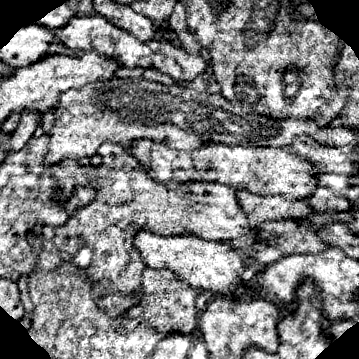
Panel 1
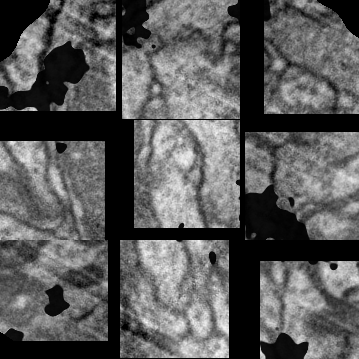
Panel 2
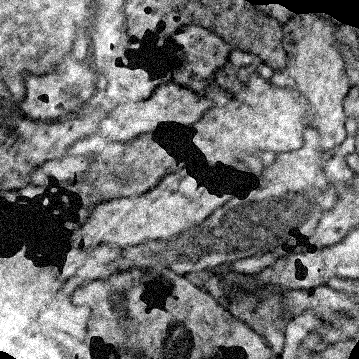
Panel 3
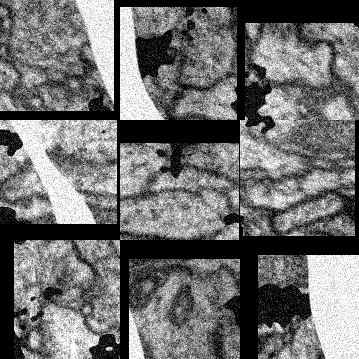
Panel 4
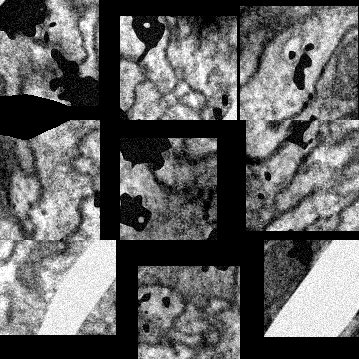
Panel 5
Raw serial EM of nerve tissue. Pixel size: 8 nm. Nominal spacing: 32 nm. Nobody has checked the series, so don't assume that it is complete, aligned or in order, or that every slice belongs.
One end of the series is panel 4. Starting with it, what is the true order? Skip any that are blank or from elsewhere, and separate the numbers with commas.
4, 1, 2, 3, 5

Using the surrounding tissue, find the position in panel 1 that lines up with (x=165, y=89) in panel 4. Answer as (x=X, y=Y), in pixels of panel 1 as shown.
(x=131, y=262)

